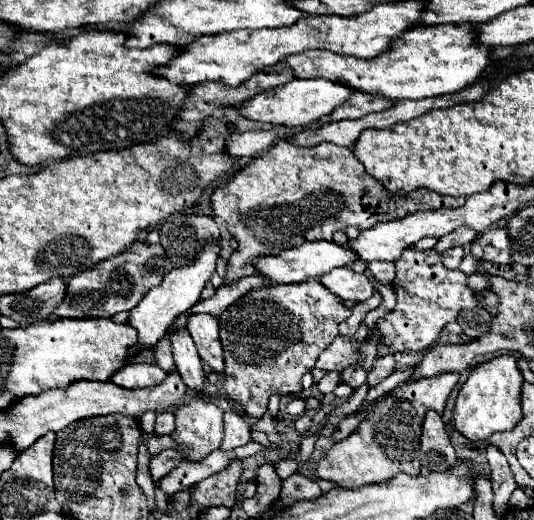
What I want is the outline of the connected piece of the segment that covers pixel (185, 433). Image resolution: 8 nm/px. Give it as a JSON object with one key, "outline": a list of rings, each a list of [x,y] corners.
{"outline":[[[188,400],[184,406],[174,410],[174,418],[176,418],[176,428],[172,430],[170,438],[178,444],[180,454],[186,460],[200,462],[210,452],[220,448],[222,438],[224,438],[224,430],[222,430],[222,410],[216,404],[202,402],[202,400]]]}

